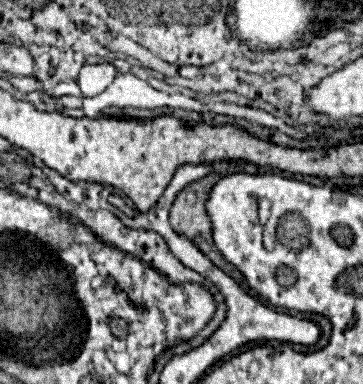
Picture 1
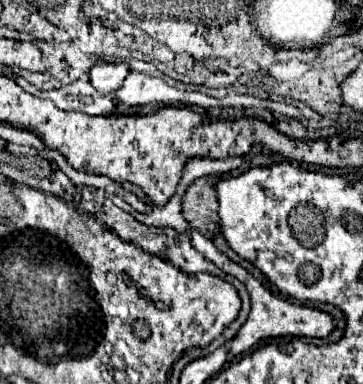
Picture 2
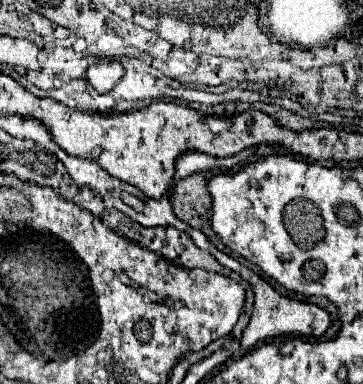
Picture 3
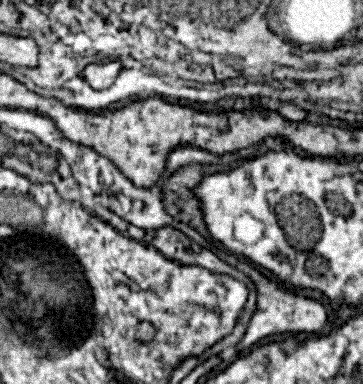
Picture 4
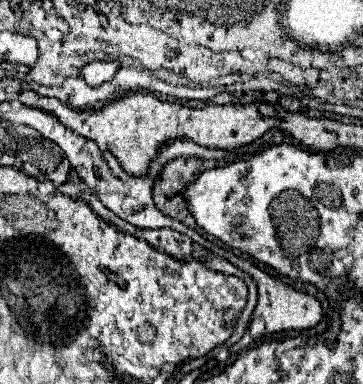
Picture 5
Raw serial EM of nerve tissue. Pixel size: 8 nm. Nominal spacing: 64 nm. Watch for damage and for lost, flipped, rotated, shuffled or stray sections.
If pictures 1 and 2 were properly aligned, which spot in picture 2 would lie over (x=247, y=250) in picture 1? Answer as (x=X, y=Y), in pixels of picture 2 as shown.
(x=265, y=248)

